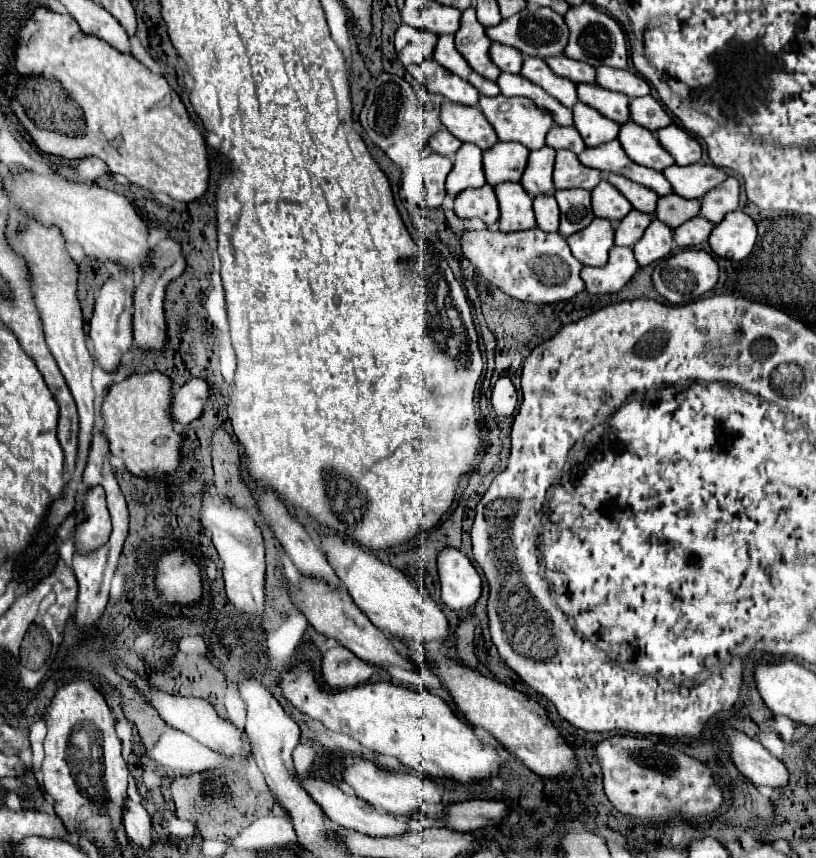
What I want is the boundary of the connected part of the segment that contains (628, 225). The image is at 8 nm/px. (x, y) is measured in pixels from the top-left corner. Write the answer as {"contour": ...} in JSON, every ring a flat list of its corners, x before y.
{"contour":[[632,209,616,227,616,235,614,235,614,243,616,245,624,245,624,247,634,247,636,241,640,241,642,231,646,231,646,227,650,225,654,217,648,213,638,213,636,209]]}

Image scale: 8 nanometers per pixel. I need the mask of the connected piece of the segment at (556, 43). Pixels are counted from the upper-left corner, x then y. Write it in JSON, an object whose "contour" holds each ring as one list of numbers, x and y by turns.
{"contour":[[528,5,524,11,508,17,508,19,504,19,500,25,488,27,486,29,486,35,492,41,496,41,496,43,502,43,502,45,508,45,508,47,516,47,524,55,546,59,546,57,564,55,564,49,566,49,566,41,570,37,570,31,568,31,568,25,566,25,566,21,564,21,562,15,554,13,548,7]]}

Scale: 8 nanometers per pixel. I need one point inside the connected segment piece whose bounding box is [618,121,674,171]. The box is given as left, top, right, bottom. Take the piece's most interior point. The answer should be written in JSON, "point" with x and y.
{"point":[642,145]}

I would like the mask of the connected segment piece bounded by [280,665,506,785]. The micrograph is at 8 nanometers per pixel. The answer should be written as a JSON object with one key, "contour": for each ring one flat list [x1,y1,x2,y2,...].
{"contour":[[300,665,300,667,294,667,288,673,284,673,280,677,280,687,282,687,282,695,298,711,306,713,312,719,322,721,324,727,328,727,332,731,350,735,352,739,360,741,364,747,368,747,376,753,398,757,406,767,420,771,422,775,450,777,450,779,460,781,462,785,468,785,474,781,484,781,484,779,496,777,498,769,502,769,502,765,506,761,502,755,498,755,498,749,494,745,482,743,474,735,472,725,458,719,456,713,450,711,450,707,438,695,432,695,428,691,412,691,406,687,390,685,390,683,364,683,364,685,334,693,334,691,326,691,326,689,318,687,308,665]]}

